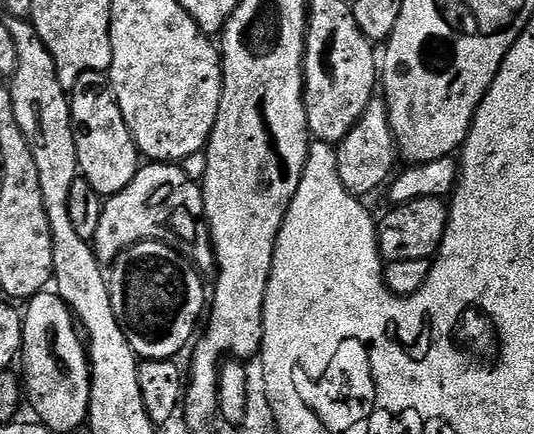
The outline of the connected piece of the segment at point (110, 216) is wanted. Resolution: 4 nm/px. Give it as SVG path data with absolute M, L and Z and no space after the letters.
M151 161L140 166L133 181L129 181L121 193L104 202L101 222L93 240L95 255L100 263L111 265L122 251L133 245L148 241L175 241L171 239L187 239L186 258L200 272L216 270L215 247L211 244L202 186L191 180L179 165Z

